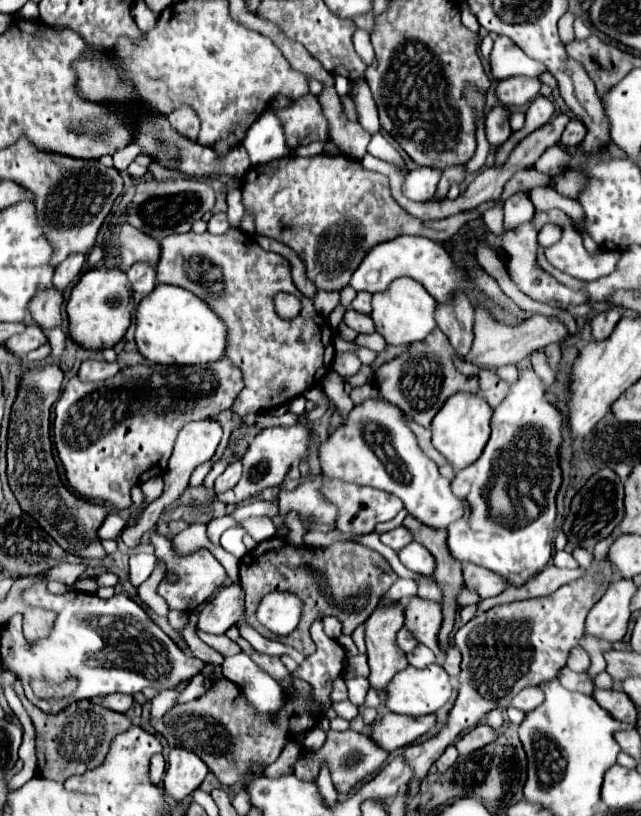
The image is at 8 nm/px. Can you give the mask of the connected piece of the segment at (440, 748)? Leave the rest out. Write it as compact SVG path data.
M594 560L594 564L586 570L582 578L564 584L550 596L494 606L488 612L474 616L456 632L454 646L462 652L458 698L450 712L446 728L442 728L434 738L424 740L422 744L414 744L412 748L404 748L402 752L404 762L412 768L412 778L406 784L408 798L418 794L420 782L426 778L430 766L440 758L446 746L458 738L462 730L474 728L488 710L506 706L520 690L528 686L538 686L558 674L558 670L566 664L570 650L578 644L580 636L584 636L586 616L592 604L598 602L604 594L594 584L592 572L596 570L604 572L608 584L612 576L610 562Z

